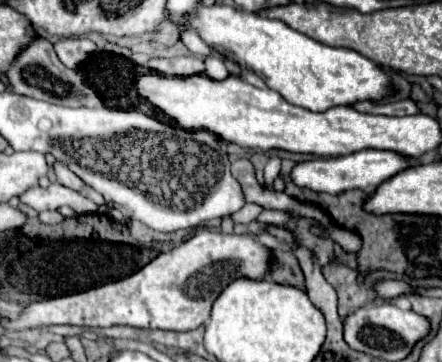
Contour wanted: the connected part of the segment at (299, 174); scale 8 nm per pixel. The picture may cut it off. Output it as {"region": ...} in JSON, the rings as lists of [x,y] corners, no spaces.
{"region":[[[362,150],[348,156],[338,158],[320,158],[320,160],[308,160],[302,164],[296,164],[290,178],[304,188],[310,188],[314,192],[326,192],[326,194],[342,194],[346,190],[372,190],[378,188],[384,180],[390,180],[392,176],[400,174],[406,168],[412,168],[416,164],[416,158],[402,156],[392,150]]]}

